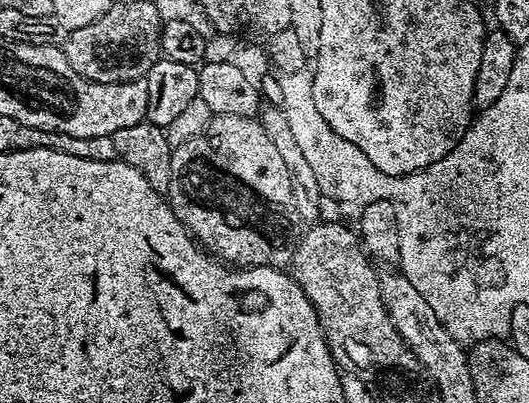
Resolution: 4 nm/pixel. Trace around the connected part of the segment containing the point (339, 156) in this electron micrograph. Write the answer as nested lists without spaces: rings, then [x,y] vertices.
[[[312,72],[285,77],[281,86],[287,127],[291,127],[296,141],[299,142],[299,148],[307,158],[307,164],[311,166],[322,194],[326,198],[338,197],[341,201],[358,201],[358,206],[361,207],[379,201],[381,181],[389,181],[392,176],[383,175],[383,171],[379,171],[375,163],[371,163],[371,159],[367,159],[367,155],[359,151],[359,147],[340,137],[323,119],[323,115],[319,115],[319,107],[315,107]]]

